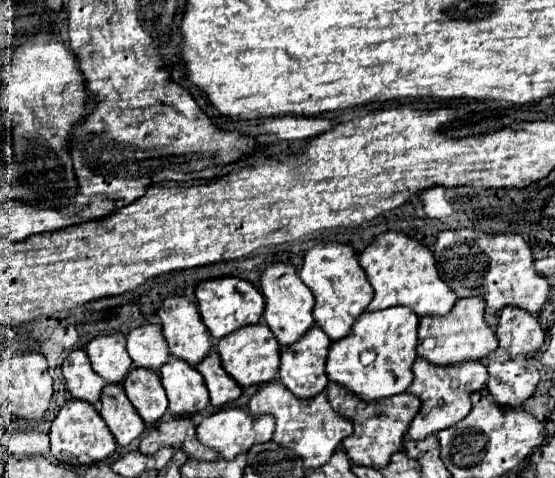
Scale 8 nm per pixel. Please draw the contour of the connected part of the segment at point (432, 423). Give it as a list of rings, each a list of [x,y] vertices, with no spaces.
[[[416,357],[412,365],[412,373],[414,373],[414,381],[410,383],[408,393],[414,393],[422,401],[422,407],[418,415],[412,419],[412,425],[408,429],[408,437],[414,439],[434,435],[464,419],[472,409],[470,395],[482,391],[488,381],[488,371],[482,361],[466,361],[456,365],[432,365],[422,357]]]

